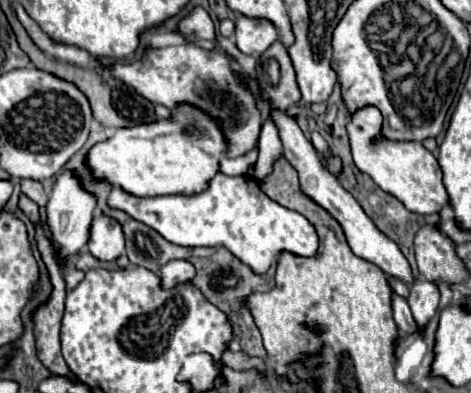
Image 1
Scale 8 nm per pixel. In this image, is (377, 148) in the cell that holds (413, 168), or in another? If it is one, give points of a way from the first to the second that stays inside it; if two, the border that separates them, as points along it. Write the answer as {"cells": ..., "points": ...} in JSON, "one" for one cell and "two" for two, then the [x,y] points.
{"cells":"one","points":[[403,165]]}

